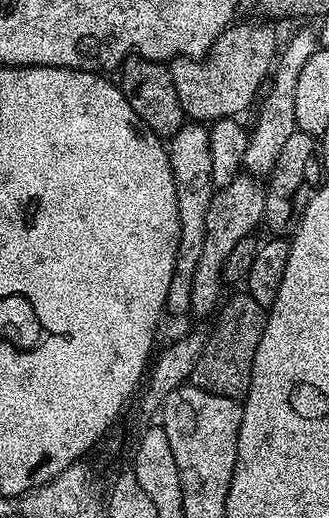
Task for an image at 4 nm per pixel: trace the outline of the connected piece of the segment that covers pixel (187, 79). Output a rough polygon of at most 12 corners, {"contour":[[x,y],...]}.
{"contour":[[232,22],[170,60],[188,120],[242,116],[277,58],[270,22]]}

